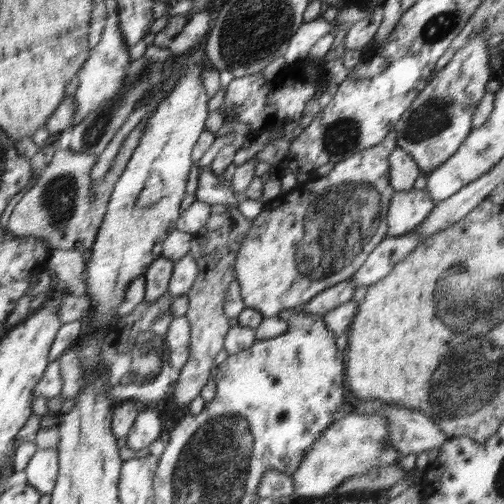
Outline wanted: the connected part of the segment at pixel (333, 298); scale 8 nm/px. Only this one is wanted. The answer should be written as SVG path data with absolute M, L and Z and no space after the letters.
M352 281L339 282L316 294L312 300L305 302L305 313L309 315L325 315L327 312L350 301L354 291L355 284Z

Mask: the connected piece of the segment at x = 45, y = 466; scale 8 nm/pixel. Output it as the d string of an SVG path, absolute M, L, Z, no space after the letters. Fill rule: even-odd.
M57 447L37 449L24 469L27 483L40 494L50 494L59 473Z

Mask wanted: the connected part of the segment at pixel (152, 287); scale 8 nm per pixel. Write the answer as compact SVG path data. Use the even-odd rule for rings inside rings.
M162 254L148 266L145 274L144 303L154 304L166 294L173 273L174 261Z

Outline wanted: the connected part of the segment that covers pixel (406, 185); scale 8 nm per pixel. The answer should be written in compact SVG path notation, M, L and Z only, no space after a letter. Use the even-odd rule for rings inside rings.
M397 146L390 153L390 182L395 192L413 190L414 183L418 176L421 176L421 170L416 166L416 161Z

